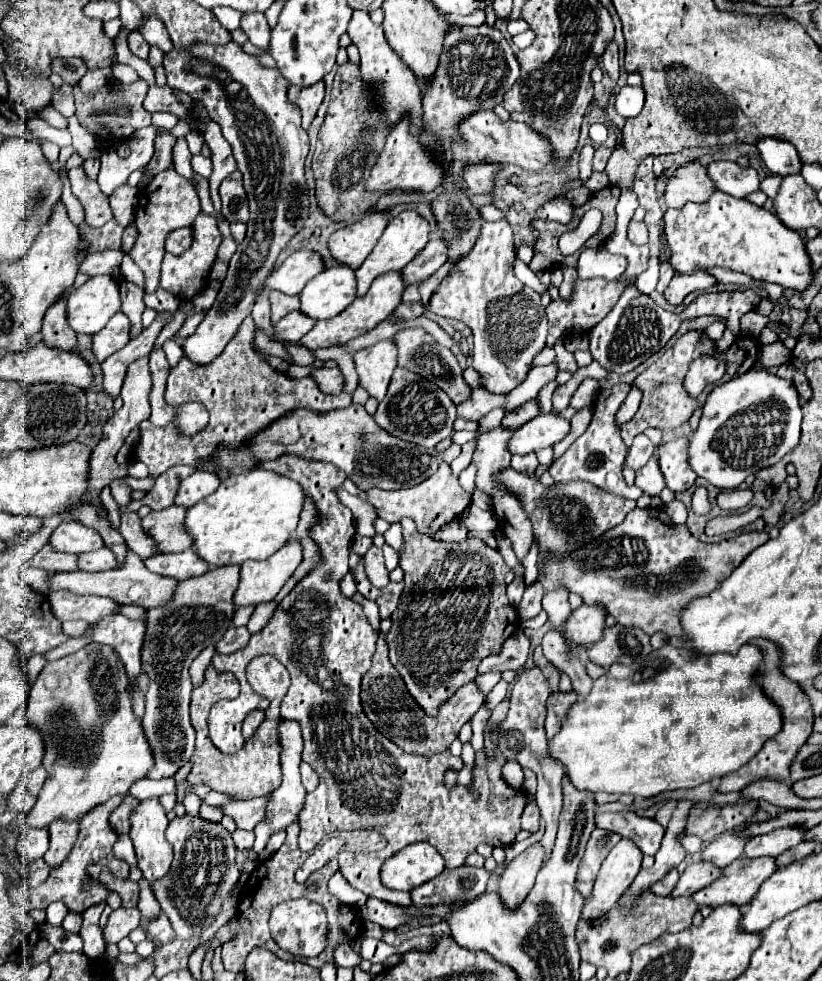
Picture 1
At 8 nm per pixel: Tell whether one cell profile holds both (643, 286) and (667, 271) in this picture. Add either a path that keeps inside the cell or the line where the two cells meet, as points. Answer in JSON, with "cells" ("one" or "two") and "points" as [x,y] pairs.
{"cells":"two","points":[[656,290],[659,281],[660,265]]}

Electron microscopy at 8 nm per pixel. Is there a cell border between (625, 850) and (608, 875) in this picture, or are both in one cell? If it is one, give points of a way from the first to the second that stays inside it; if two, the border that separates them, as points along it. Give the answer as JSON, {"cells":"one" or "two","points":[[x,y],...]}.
{"cells":"one","points":[[620,863]]}

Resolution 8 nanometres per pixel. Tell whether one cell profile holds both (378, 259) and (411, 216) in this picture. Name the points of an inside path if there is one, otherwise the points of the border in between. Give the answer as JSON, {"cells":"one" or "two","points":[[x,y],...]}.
{"cells":"one","points":[[382,257]]}

